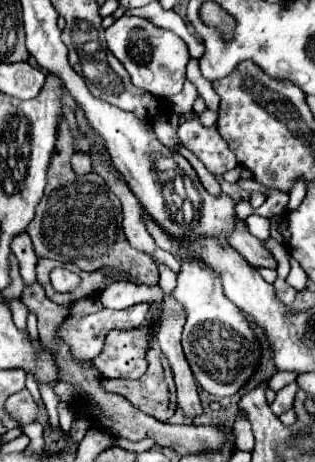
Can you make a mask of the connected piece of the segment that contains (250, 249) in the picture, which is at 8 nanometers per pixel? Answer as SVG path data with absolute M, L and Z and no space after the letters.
M235 218L235 228L229 234L229 244L245 256L245 260L255 268L277 268L277 260L273 254L265 248L261 240L257 240L253 234L249 234L247 224L239 218Z

